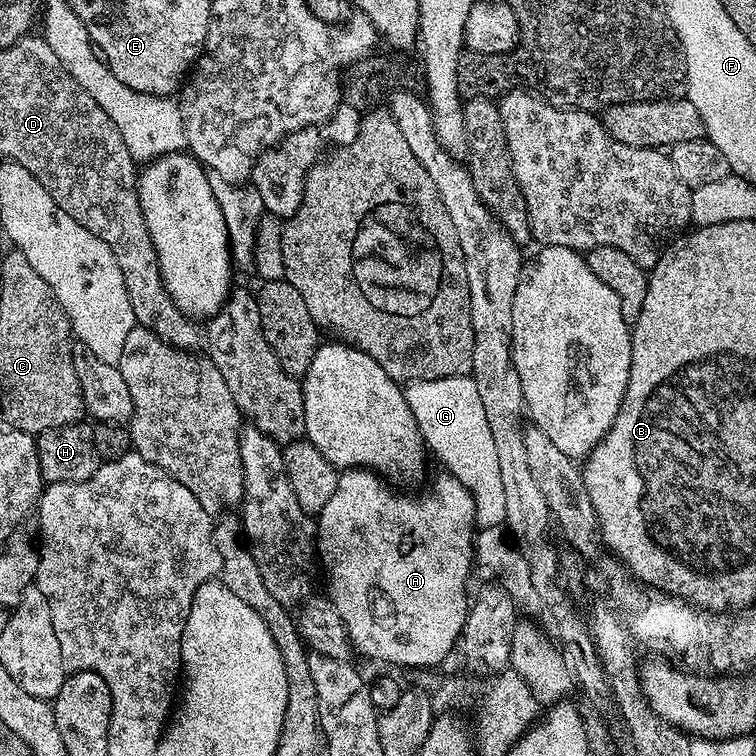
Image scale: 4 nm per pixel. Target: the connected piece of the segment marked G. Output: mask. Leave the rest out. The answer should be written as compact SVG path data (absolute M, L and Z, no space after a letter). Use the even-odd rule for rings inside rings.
M471 375L451 376L450 378L434 378L433 380L413 380L403 385L404 397L406 404L410 406L410 412L414 414L414 420L418 422L418 428L424 438L425 445L433 457L444 463L443 469L454 478L458 478L458 482L462 482L462 486L466 486L466 490L470 490L470 494L474 498L474 514L476 515L476 524L481 529L488 527L498 527L504 524L506 518L506 497L504 488L502 487L502 473L498 467L498 449L494 446L494 434L490 434L490 422L486 422L486 410L482 407L482 397L478 395L478 386Z

